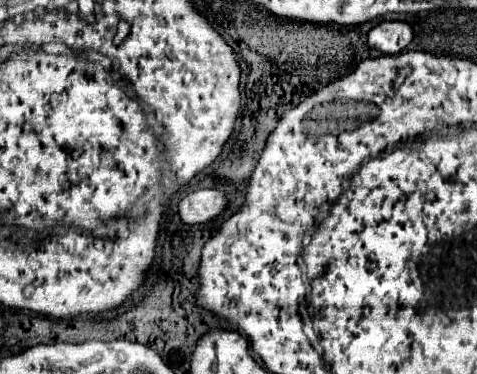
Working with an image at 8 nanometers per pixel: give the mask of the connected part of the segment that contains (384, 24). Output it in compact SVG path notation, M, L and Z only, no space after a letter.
M381 21L369 33L367 41L373 49L385 55L401 53L413 39L413 29L403 21Z

